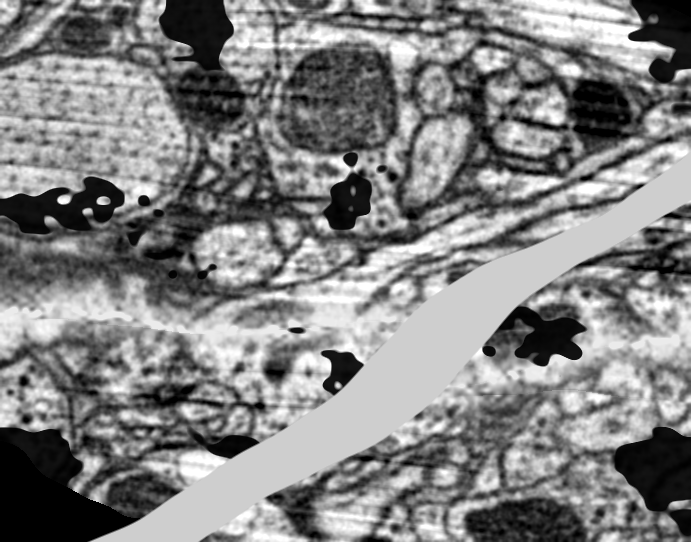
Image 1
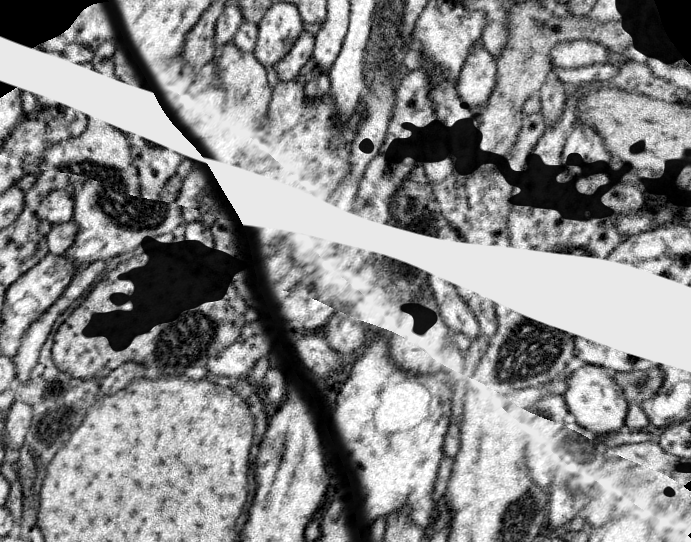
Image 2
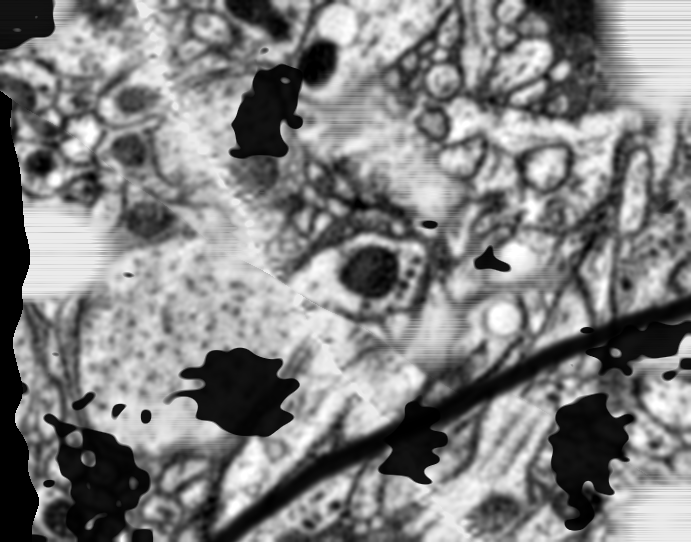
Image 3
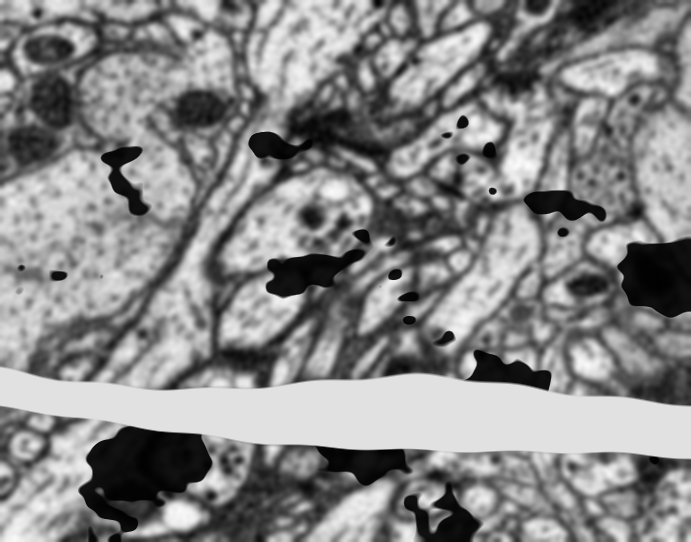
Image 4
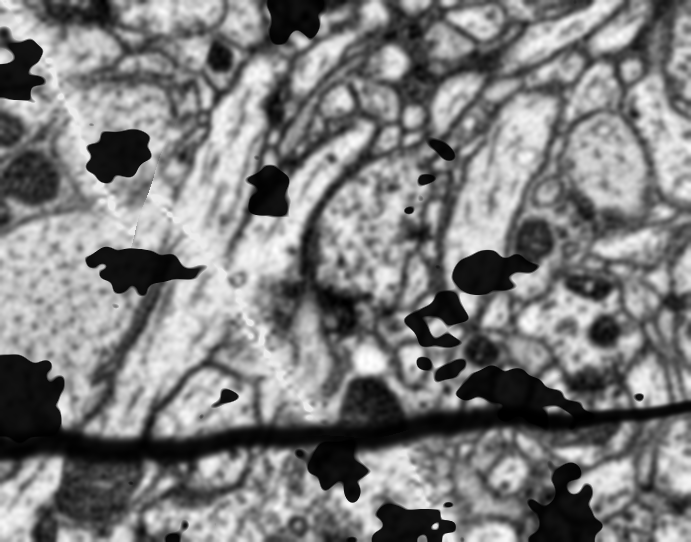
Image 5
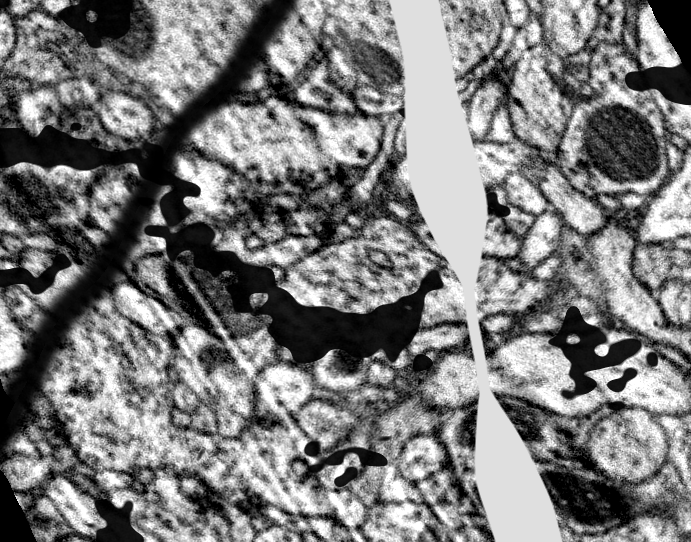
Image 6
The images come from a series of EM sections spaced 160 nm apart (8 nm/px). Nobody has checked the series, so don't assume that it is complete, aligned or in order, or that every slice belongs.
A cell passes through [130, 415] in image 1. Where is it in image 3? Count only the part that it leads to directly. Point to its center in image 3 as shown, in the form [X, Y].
[363, 505]

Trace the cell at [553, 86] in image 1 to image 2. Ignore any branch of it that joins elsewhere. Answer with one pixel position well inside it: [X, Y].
[281, 27]

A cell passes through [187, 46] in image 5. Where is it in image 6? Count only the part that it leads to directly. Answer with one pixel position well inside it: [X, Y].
[536, 114]

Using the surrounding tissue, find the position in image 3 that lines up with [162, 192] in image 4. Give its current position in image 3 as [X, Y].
[270, 294]

